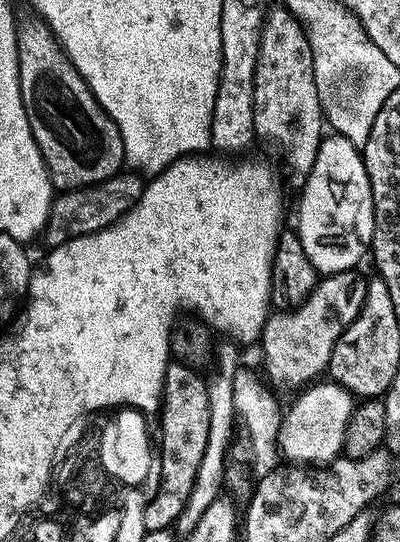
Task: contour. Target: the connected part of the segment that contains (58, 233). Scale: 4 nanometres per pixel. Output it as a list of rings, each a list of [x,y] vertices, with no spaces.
[[[124,171],[105,182],[96,183],[93,187],[57,194],[53,198],[47,225],[42,233],[43,239],[46,239],[46,247],[51,249],[76,236],[88,235],[108,227],[137,203],[143,188],[144,181],[141,176],[135,172]]]

